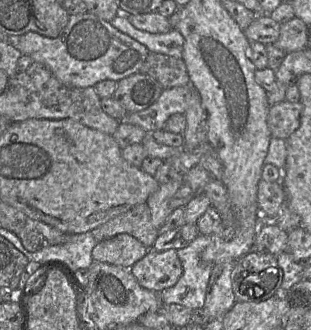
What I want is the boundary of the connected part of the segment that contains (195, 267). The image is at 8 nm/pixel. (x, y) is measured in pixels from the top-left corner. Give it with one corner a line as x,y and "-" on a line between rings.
198,235
187,247
177,250
183,273
174,286
158,293
163,305
179,304
190,310
203,309
212,266
202,262
201,253
211,240
211,236

